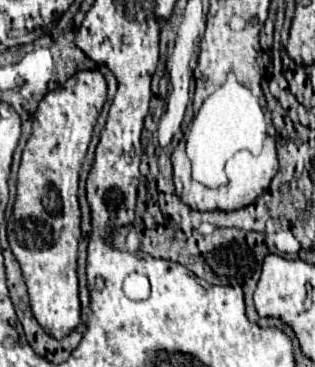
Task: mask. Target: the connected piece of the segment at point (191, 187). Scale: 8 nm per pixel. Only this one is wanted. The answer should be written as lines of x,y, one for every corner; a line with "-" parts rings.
268,137
264,143
264,149
260,155
250,155
250,153
238,153
240,159
244,159
244,163
240,163
240,167
234,167
234,175
230,177
228,185
218,187
218,189
210,189
204,187
200,183
196,183
190,177
190,161
186,157
184,151
184,141
178,143
178,147
172,153
172,165
174,165
174,183
176,183
176,191
180,195
180,199
196,211
238,211
240,207
248,207
252,205
266,189
268,183
272,181
272,177
276,175
276,167
278,167
278,155
276,155
276,139

